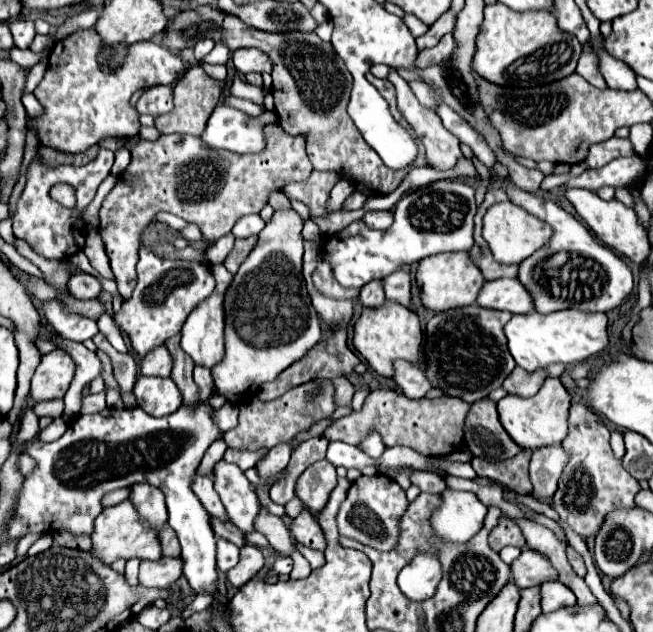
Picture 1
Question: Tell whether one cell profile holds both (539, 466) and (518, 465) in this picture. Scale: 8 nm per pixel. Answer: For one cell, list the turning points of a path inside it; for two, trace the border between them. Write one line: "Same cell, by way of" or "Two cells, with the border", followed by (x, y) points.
Two cells, with the border (533, 450), (531, 461), (529, 464), (529, 476), (533, 485), (533, 492), (535, 493), (535, 496)

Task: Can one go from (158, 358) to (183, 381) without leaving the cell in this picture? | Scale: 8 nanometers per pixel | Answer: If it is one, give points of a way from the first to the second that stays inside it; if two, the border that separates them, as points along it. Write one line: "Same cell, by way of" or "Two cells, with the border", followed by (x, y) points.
Two cells, with the border (165, 344), (168, 348), (168, 351), (172, 354), (173, 357), (173, 369), (170, 378)

